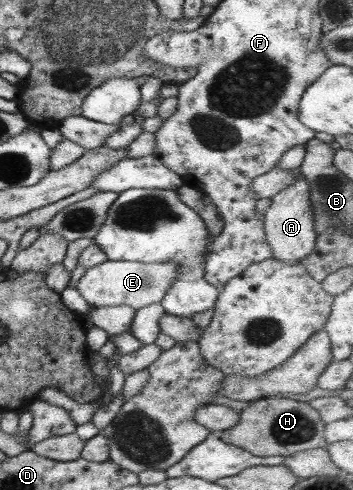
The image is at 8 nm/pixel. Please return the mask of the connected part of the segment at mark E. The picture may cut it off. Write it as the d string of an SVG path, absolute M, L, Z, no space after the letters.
M106 259L106 262L87 269L78 281L76 290L88 305L94 307L128 305L138 310L161 303L176 277L177 266L173 262L143 263Z

